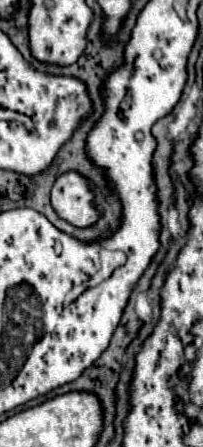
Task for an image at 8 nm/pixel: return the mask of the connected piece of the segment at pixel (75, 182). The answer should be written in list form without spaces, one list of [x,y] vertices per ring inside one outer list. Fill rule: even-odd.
[[[78,172],[62,174],[52,192],[52,206],[60,218],[74,226],[90,226],[96,222],[98,212],[92,204],[94,194],[88,182]]]

